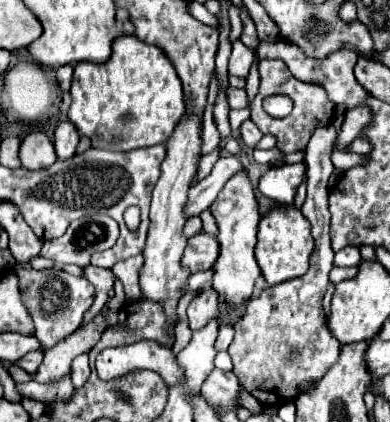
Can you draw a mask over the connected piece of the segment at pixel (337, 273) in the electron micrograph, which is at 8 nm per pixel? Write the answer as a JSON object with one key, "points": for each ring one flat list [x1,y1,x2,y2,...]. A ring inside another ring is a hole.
{"points":[[358,266,356,268,332,268,330,272,330,282,338,284,338,282,344,282,344,280,350,280,358,274]]}

